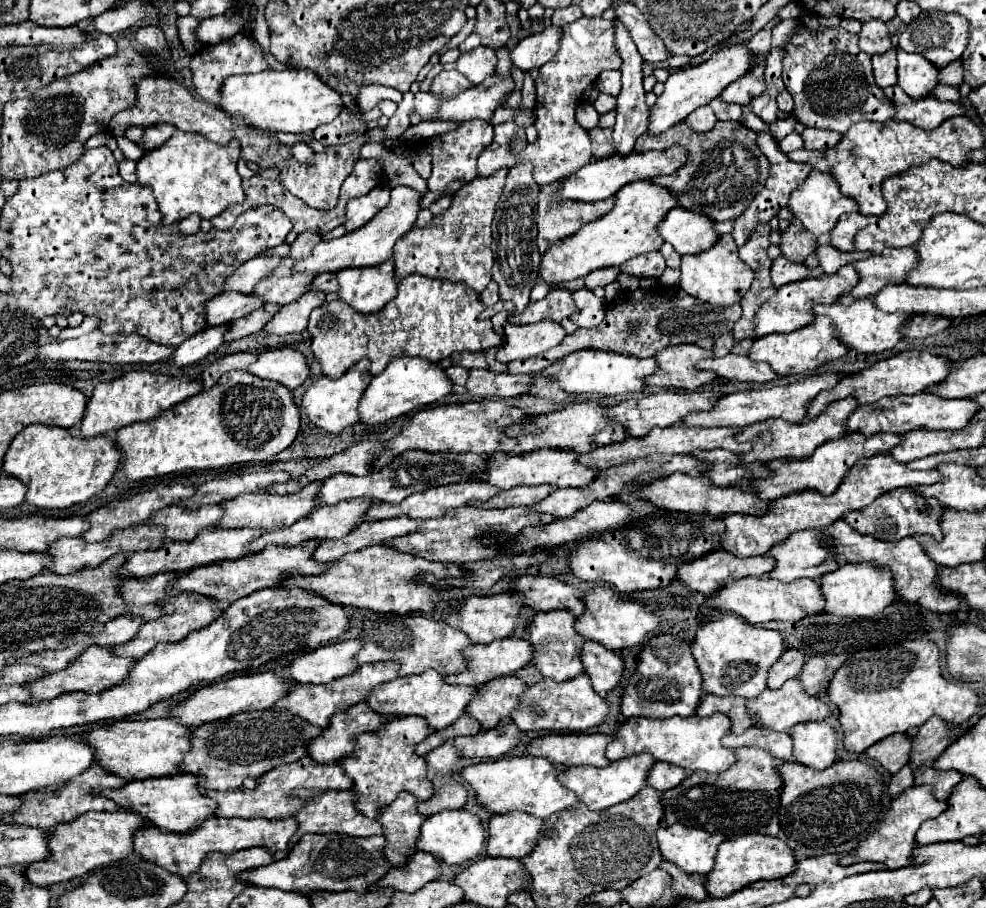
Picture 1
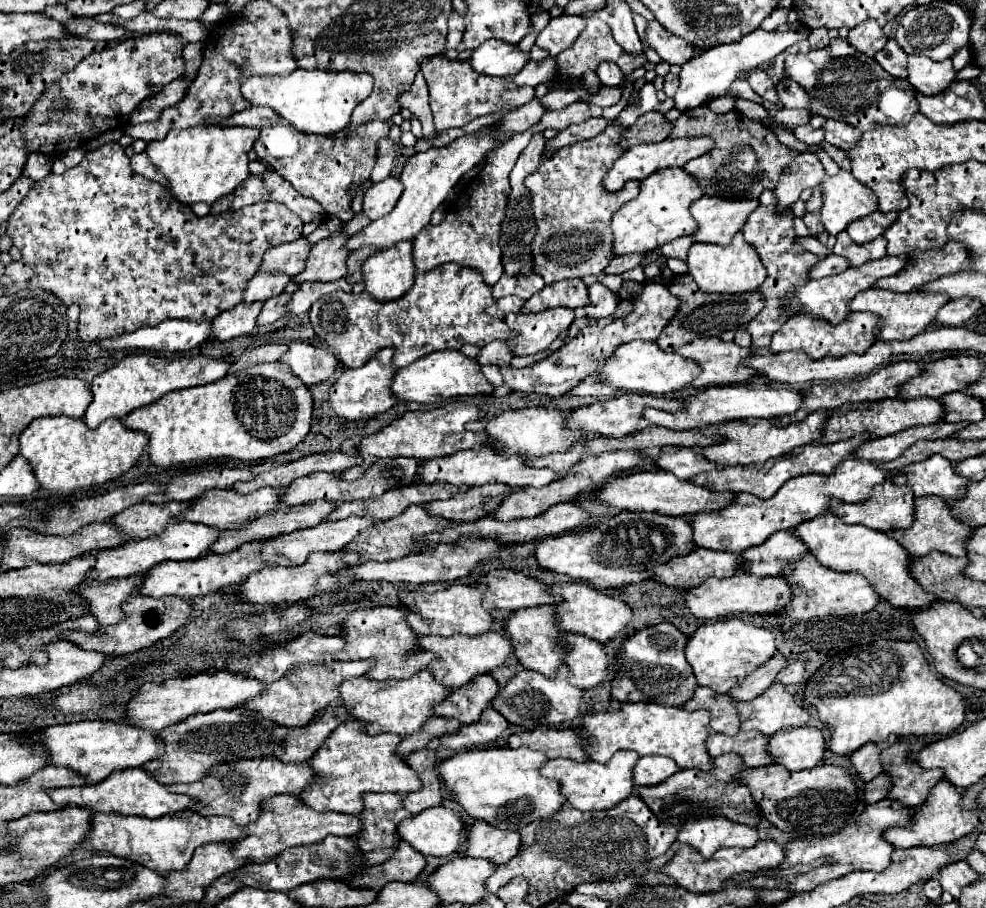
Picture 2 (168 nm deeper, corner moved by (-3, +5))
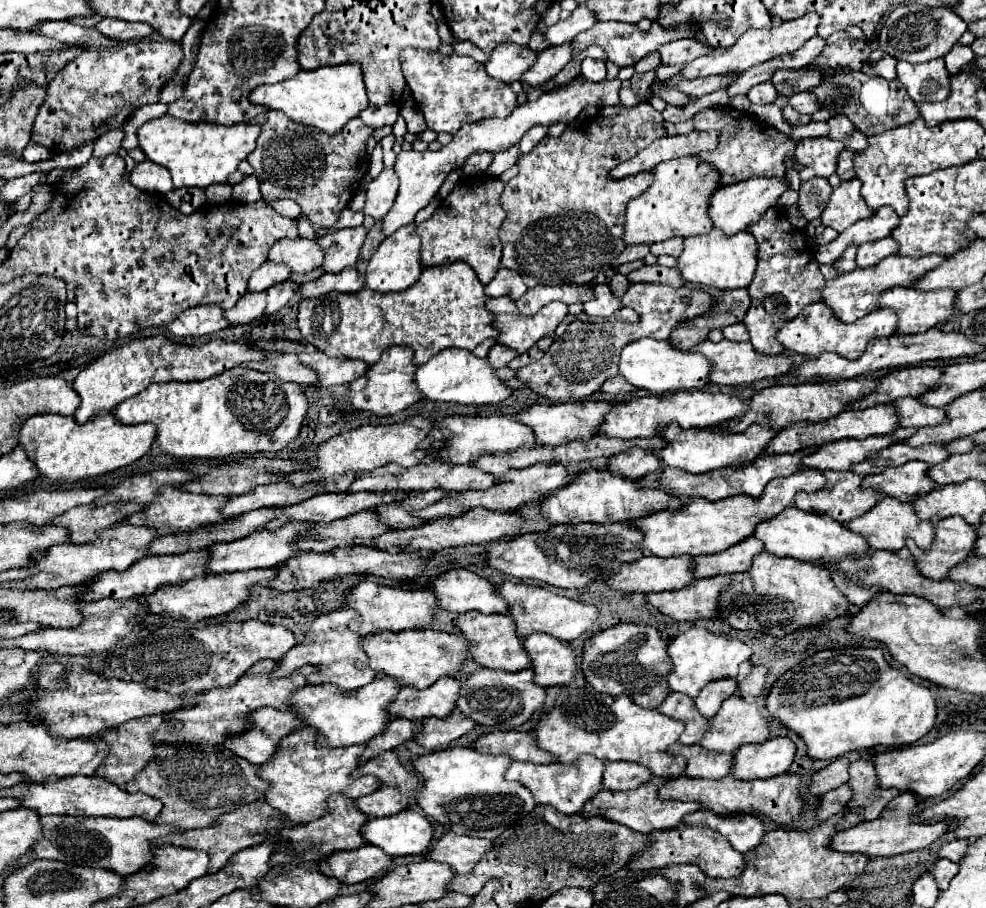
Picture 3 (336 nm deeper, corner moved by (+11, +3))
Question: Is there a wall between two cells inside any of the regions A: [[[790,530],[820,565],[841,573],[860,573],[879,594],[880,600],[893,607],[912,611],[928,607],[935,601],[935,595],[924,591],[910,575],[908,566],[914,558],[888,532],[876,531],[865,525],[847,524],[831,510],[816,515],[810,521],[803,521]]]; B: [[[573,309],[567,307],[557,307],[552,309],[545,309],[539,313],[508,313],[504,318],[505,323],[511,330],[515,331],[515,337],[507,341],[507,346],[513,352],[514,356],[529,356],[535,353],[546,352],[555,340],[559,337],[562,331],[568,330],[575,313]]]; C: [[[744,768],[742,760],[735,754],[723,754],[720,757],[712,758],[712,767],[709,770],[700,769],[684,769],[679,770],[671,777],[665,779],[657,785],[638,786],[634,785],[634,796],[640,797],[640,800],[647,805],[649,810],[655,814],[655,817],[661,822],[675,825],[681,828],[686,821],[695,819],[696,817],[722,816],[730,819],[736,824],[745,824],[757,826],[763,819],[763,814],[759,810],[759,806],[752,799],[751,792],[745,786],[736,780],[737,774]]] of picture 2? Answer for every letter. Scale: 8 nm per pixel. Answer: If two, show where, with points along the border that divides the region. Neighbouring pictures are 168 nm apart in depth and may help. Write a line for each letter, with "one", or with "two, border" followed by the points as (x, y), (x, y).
A: one
B: one
C: one

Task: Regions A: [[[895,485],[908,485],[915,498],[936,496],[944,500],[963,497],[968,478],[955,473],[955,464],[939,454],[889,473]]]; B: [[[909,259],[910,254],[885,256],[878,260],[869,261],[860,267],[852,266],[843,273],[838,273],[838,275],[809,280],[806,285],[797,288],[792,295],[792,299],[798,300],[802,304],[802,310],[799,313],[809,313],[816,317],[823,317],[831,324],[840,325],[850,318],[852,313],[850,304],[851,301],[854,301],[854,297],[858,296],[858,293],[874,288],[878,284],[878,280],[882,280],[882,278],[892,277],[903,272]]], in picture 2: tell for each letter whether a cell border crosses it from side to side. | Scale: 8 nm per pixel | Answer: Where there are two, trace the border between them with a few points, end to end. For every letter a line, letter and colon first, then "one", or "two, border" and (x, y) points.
A: one
B: one

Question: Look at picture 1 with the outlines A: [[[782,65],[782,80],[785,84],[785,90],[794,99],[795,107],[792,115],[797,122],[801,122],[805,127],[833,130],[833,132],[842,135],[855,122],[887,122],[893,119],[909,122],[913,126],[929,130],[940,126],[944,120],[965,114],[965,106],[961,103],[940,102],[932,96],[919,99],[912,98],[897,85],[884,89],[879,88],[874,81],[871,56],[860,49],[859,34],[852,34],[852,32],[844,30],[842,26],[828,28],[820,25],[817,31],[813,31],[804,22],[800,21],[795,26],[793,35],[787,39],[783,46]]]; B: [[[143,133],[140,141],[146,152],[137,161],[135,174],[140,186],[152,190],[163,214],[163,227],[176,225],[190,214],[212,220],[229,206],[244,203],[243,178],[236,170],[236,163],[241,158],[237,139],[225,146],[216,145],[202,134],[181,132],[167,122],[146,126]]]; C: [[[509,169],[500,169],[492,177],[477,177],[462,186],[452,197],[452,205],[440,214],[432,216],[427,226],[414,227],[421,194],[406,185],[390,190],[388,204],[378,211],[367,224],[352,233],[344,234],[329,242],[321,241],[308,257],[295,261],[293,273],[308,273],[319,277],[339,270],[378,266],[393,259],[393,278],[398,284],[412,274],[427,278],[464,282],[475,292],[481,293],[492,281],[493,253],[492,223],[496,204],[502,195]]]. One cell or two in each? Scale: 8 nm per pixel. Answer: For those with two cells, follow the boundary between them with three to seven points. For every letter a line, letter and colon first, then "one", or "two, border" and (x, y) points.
A: two, border (883, 89), (883, 94), (892, 104), (893, 118)
B: two, border (177, 130), (158, 148), (150, 149), (146, 152)
C: two, border (413, 227), (404, 233), (393, 245), (393, 258)

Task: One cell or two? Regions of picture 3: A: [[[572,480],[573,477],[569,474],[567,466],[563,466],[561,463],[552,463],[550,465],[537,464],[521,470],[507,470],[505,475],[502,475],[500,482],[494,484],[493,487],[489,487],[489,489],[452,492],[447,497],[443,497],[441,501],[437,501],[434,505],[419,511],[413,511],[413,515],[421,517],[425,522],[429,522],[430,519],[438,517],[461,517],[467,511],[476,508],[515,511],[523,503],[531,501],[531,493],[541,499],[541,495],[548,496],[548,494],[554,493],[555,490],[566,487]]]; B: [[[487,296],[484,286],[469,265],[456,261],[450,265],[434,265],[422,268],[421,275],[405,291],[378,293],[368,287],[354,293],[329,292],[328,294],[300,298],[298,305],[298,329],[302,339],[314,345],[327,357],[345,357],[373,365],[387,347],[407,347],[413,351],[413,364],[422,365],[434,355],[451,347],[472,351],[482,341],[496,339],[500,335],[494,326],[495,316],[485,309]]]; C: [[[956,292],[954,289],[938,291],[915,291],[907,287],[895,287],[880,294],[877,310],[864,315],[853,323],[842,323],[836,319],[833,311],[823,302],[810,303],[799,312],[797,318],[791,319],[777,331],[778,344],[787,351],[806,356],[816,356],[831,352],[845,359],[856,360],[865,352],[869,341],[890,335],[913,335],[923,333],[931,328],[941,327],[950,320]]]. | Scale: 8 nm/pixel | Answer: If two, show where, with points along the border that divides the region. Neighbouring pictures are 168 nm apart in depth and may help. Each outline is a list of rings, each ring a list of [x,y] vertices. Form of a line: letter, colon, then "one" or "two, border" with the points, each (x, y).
A: one
B: one
C: two, border (877, 310), (889, 308), (896, 315), (895, 333)

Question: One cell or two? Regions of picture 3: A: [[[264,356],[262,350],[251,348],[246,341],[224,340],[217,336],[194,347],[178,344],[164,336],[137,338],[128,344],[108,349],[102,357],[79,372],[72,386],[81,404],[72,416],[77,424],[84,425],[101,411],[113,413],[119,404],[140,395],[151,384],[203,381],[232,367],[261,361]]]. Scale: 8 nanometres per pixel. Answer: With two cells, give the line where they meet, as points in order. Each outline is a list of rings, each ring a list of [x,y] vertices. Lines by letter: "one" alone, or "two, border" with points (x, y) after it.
A: one

